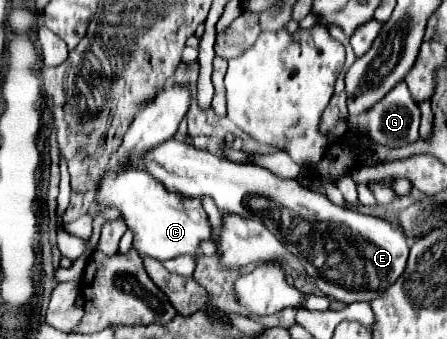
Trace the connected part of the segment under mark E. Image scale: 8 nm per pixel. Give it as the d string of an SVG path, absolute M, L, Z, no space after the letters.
M167 140L145 156L145 170L151 172L155 178L163 180L163 184L167 184L167 188L175 192L183 192L185 196L195 196L195 198L209 196L225 212L263 220L263 224L267 224L267 228L271 228L271 232L275 232L275 236L279 236L279 240L283 240L291 248L291 252L307 270L307 274L315 278L317 288L325 296L331 296L335 300L371 302L379 298L403 274L407 266L407 258L409 258L407 236L393 222L335 206L327 196L307 190L297 180L279 178L271 170L257 166L253 162L237 164L227 156L215 156L209 150L197 150L185 142Z

